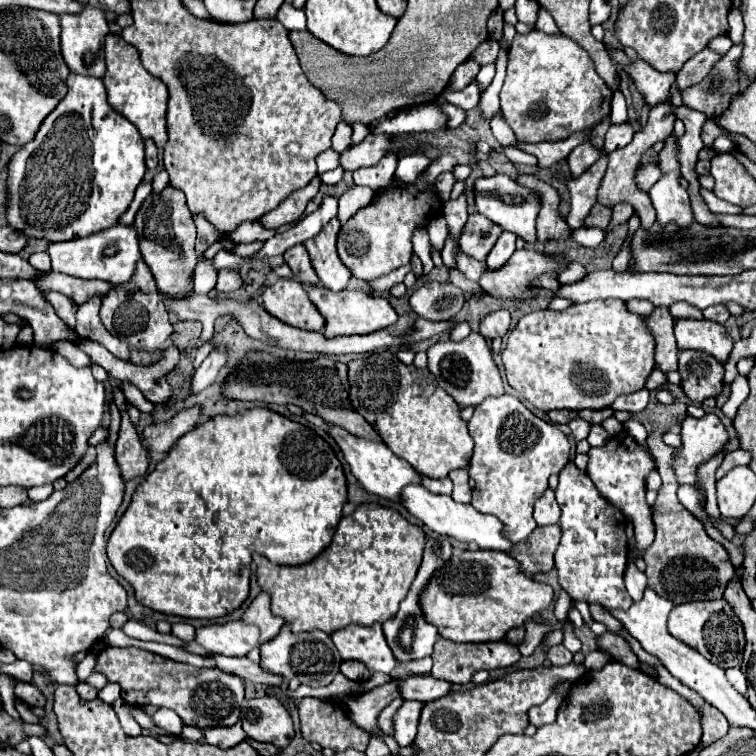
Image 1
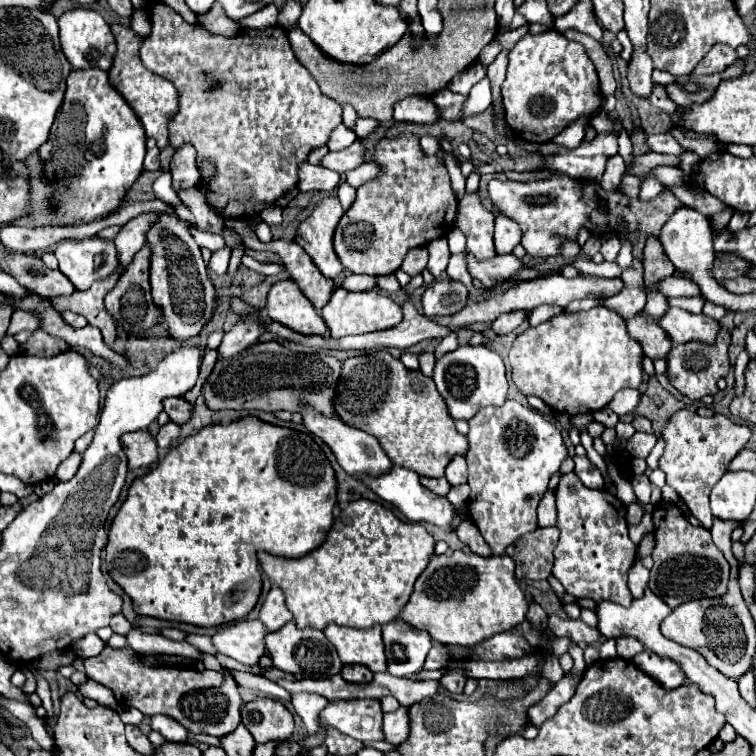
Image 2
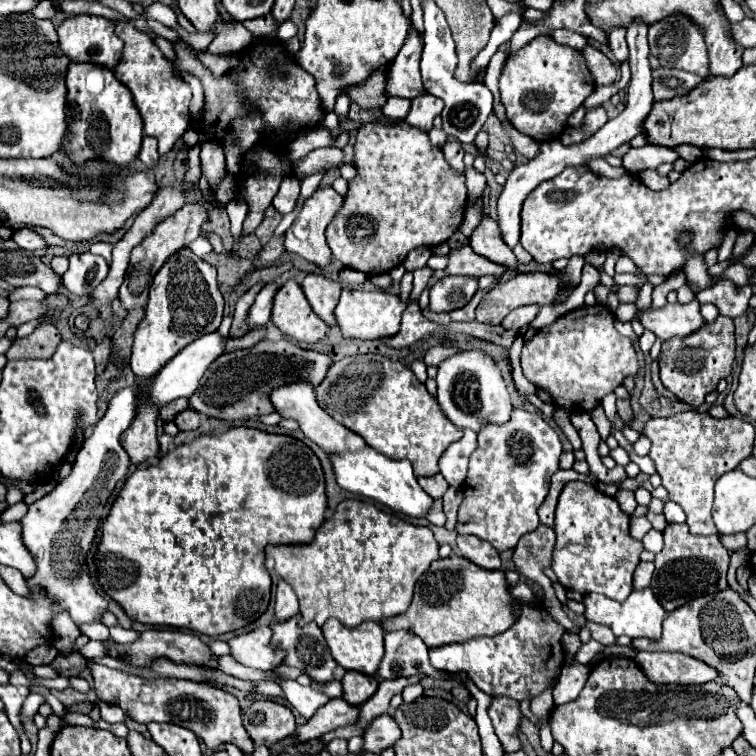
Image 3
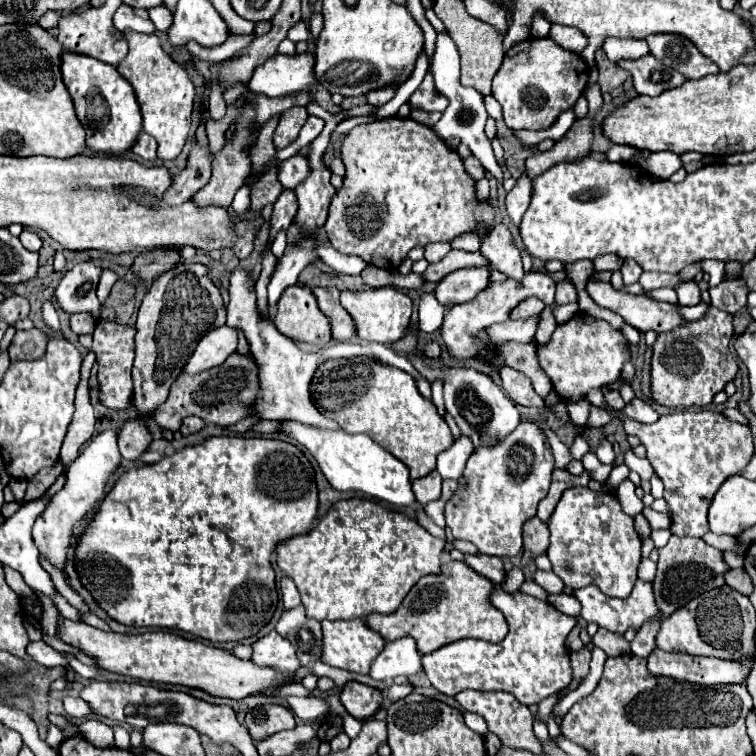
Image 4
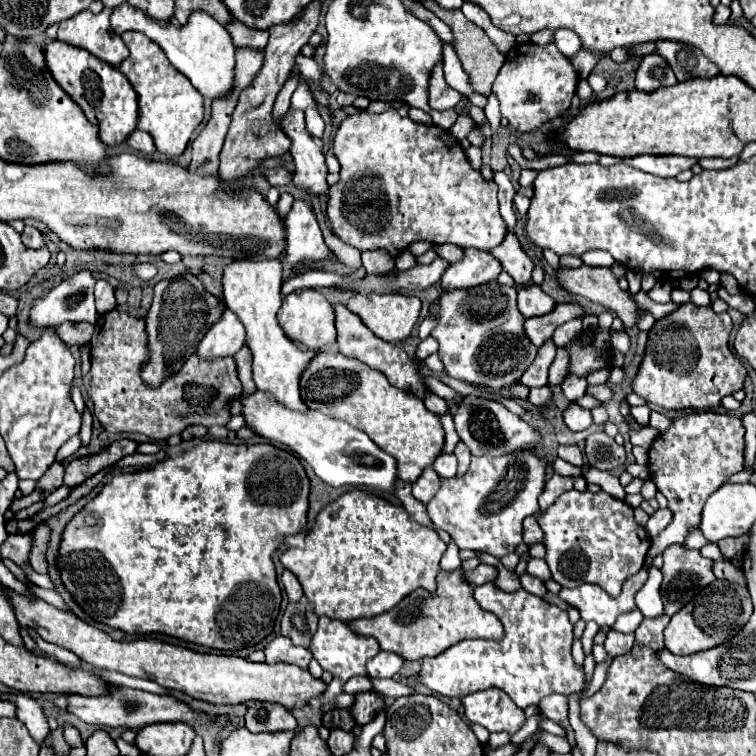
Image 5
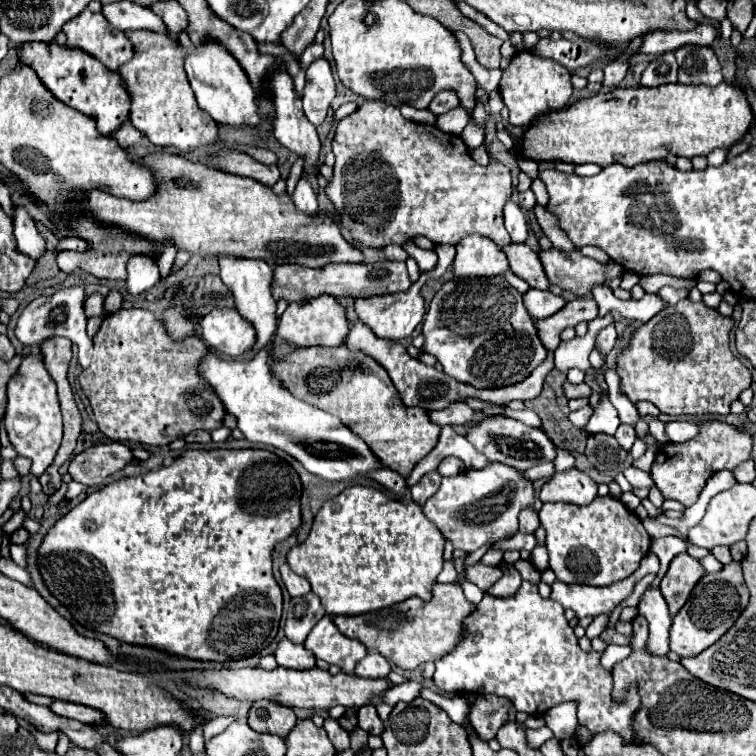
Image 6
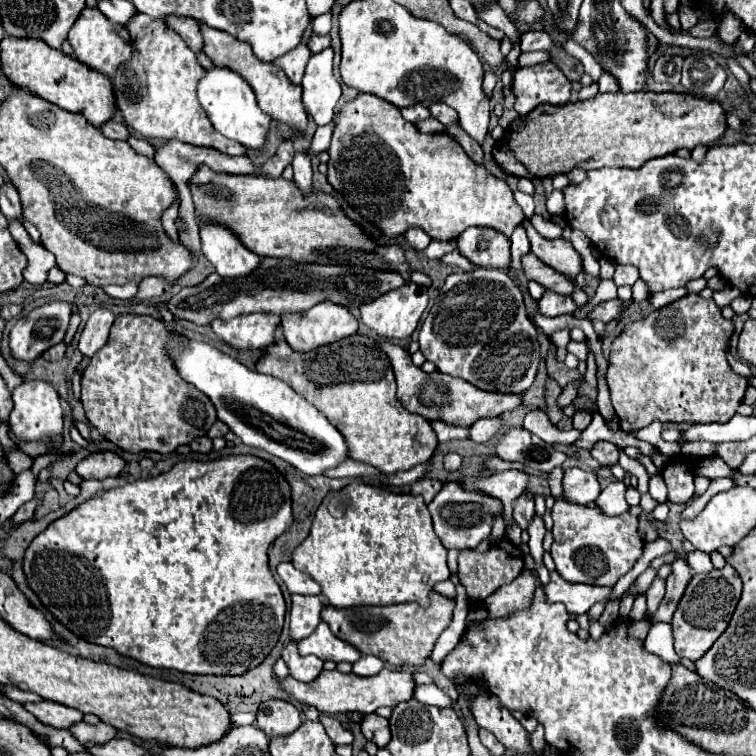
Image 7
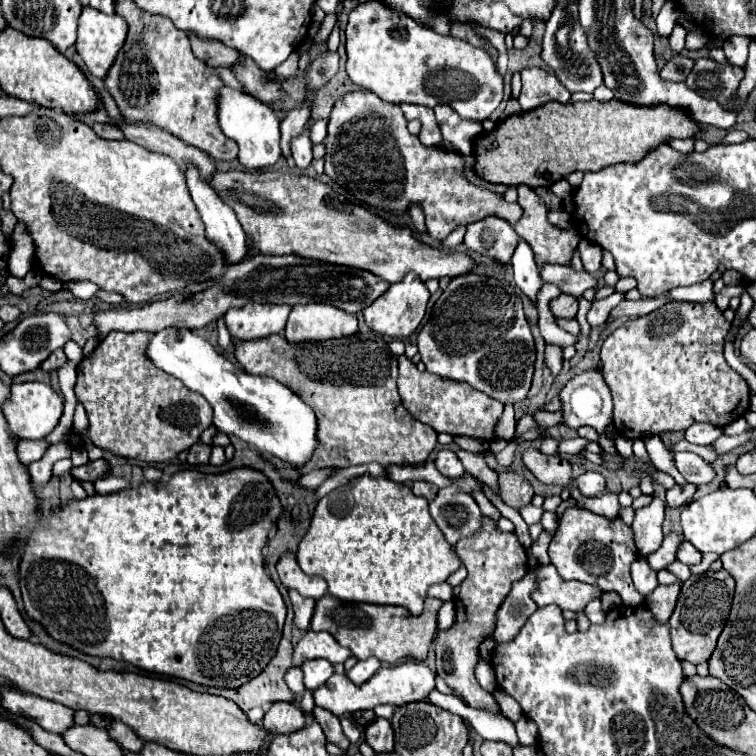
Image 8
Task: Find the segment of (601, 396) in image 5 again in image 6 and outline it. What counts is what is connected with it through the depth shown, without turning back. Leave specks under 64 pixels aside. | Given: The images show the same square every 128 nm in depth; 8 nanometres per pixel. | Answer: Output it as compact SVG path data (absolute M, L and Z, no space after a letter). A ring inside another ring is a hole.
M568 380L564 382L564 394L566 398L588 398L590 396L590 386L586 382L580 382L580 384L570 384Z

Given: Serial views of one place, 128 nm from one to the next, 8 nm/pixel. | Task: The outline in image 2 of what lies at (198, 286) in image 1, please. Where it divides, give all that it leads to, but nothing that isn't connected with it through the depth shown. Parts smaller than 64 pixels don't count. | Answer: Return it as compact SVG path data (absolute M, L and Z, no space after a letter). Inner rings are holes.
M224 246L222 250L216 250L210 258L208 270L214 274L226 274L228 270L228 262L230 262L230 254L232 254L232 246Z

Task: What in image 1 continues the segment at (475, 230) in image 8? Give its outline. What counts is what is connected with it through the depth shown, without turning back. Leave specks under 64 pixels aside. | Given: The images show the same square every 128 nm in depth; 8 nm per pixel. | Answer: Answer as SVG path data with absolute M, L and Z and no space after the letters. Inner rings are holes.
M430 282L420 286L410 296L410 306L414 314L428 320L450 320L464 306L464 292L454 284Z

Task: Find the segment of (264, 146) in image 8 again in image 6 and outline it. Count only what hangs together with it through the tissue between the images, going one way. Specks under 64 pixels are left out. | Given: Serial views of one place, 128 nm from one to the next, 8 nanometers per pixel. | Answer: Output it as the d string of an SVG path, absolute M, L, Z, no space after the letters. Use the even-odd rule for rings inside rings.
M204 44L194 50L194 54L186 56L186 74L190 80L190 86L196 94L198 106L208 112L218 124L226 124L232 128L254 128L262 122L258 110L256 110L256 92L252 92L252 86L248 84L248 76L244 76L244 70L230 52L224 52L220 44Z

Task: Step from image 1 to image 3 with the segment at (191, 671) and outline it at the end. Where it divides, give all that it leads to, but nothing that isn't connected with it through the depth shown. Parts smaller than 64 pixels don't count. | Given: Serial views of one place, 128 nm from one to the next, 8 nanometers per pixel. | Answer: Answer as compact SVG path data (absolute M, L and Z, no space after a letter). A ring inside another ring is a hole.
M88 664L88 666L92 668L94 690L98 700L120 706L126 712L126 716L132 718L134 722L140 724L172 722L196 732L196 736L204 740L204 744L210 750L218 748L220 744L234 744L244 754L254 752L254 742L250 740L248 732L242 726L240 706L232 694L190 680L176 680L176 678L144 680L140 676L132 676L122 670L112 670L100 664Z

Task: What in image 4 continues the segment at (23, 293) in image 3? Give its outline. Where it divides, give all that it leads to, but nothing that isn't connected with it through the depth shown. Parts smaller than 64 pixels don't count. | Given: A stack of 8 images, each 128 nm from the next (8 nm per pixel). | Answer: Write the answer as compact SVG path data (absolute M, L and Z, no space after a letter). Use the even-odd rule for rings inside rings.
M47 300L42 305L42 315L45 323L51 327L55 332L61 332L59 315L56 308L52 306L51 301Z

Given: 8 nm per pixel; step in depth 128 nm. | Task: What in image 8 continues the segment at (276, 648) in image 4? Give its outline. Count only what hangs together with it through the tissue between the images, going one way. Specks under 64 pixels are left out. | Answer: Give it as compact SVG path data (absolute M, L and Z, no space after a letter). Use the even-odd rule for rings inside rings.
M308 660L302 666L304 672L304 684L310 690L320 688L328 682L328 678L334 674L334 666L328 660Z

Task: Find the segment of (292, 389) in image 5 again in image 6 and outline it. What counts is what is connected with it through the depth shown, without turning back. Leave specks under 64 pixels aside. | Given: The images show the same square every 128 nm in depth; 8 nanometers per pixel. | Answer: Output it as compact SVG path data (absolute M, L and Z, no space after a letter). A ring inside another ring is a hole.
M218 256L220 264L220 278L230 288L236 300L236 310L254 324L256 328L256 346L254 352L268 346L276 332L276 302L272 298L272 266L264 260L248 260L248 258L236 258L236 256Z

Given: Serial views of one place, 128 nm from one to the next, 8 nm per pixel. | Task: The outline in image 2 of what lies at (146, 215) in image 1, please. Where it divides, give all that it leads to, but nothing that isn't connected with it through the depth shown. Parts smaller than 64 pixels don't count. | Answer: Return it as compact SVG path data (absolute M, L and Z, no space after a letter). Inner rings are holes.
M182 144L170 162L172 186L178 192L180 188L190 188L200 180L200 172L196 170L196 148L192 144ZM160 214L160 220L148 232L148 244L152 244L152 300L162 310L162 318L168 322L170 338L188 340L198 336L212 318L218 298L200 256L200 248L190 234L190 224L178 216Z

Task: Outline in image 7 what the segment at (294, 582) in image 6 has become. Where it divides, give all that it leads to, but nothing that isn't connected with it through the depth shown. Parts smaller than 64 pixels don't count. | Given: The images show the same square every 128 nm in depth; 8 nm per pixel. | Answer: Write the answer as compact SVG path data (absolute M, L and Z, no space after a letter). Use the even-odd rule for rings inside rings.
M282 562L278 564L278 576L286 584L290 594L310 594L310 596L320 596L320 584L308 576L306 572L300 572L292 566L292 562Z

